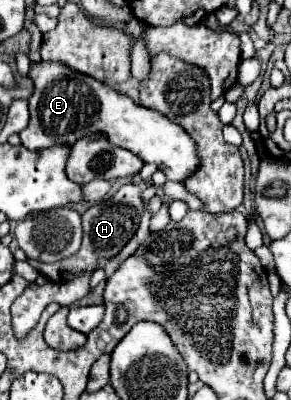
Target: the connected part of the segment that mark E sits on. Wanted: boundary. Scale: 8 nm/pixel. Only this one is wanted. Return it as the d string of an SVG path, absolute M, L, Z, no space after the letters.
M36 63L28 75L34 81L34 95L30 97L30 123L20 131L26 149L42 151L58 143L74 145L86 135L106 133L114 145L134 151L144 163L156 163L170 181L182 183L198 169L196 141L162 113L136 105L130 97L88 75L78 75L60 63Z

